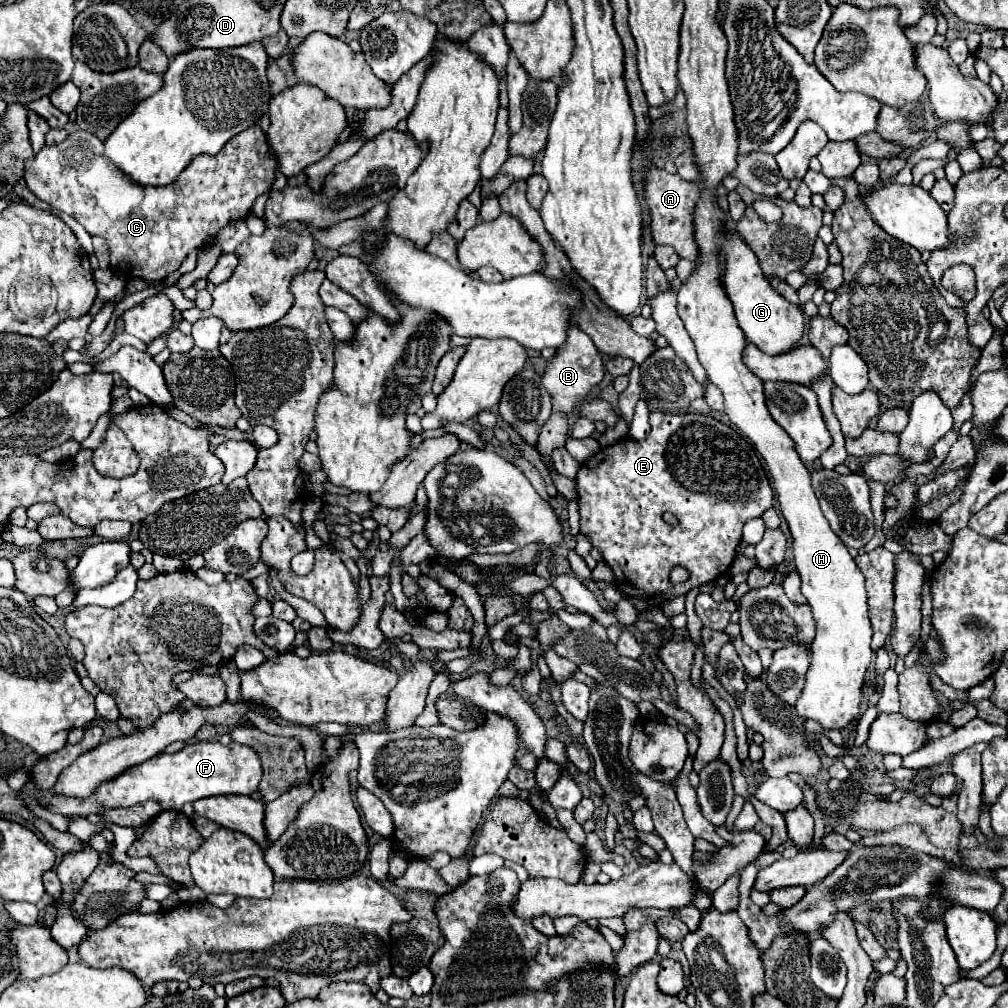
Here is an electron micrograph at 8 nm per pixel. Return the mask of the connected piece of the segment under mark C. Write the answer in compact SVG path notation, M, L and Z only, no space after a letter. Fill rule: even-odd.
M249 126L231 138L223 150L215 156L197 156L173 184L167 186L139 186L127 174L123 174L103 152L103 142L95 134L83 130L71 132L57 146L43 146L39 154L27 160L25 182L27 188L53 208L73 216L89 234L103 236L109 244L111 270L129 274L129 278L163 280L167 274L175 272L191 250L199 250L203 244L213 244L223 226L245 218L255 198L267 192L275 180L275 160L267 154L269 146L265 134L259 126Z

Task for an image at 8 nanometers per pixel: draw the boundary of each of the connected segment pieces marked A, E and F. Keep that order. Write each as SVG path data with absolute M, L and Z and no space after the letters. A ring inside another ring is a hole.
M655 166L647 168L647 180L645 180L645 200L649 206L651 216L651 238L655 244L673 246L675 252L681 258L697 260L697 244L693 238L693 206L699 198L699 186L693 182L685 182L675 174L669 174L665 170L659 170Z
M653 412L649 422L651 434L645 440L621 438L581 464L575 478L581 514L579 534L587 536L599 548L603 560L615 574L617 590L625 596L653 598L657 592L663 592L671 600L729 572L737 556L743 524L759 518L773 506L773 490L757 452L735 428L703 414ZM661 512L671 512L677 518L677 526L669 526L661 518ZM673 566L683 566L689 572L689 578L675 586L669 580Z
M87 726L85 736L79 744L63 746L63 750L57 750L55 754L43 756L35 766L33 766L33 784L39 788L37 802L47 808L49 812L65 814L65 816L91 816L99 814L101 808L129 808L147 800L153 800L161 806L161 810L181 810L183 804L195 802L199 798L207 796L217 796L217 794L245 794L249 796L251 792L257 792L259 780L263 776L261 770L261 760L257 752L249 746L235 746L235 742L227 746L216 746L216 743L208 741L189 742L181 752L175 754L157 754L149 758L147 762L141 762L139 766L133 766L125 770L125 774L119 774L119 778L113 778L111 782L103 782L95 794L87 798L71 798L63 794L53 794L51 788L55 786L55 780L59 780L59 774L63 768L73 764L81 754L93 750L97 747L103 737L101 726Z

